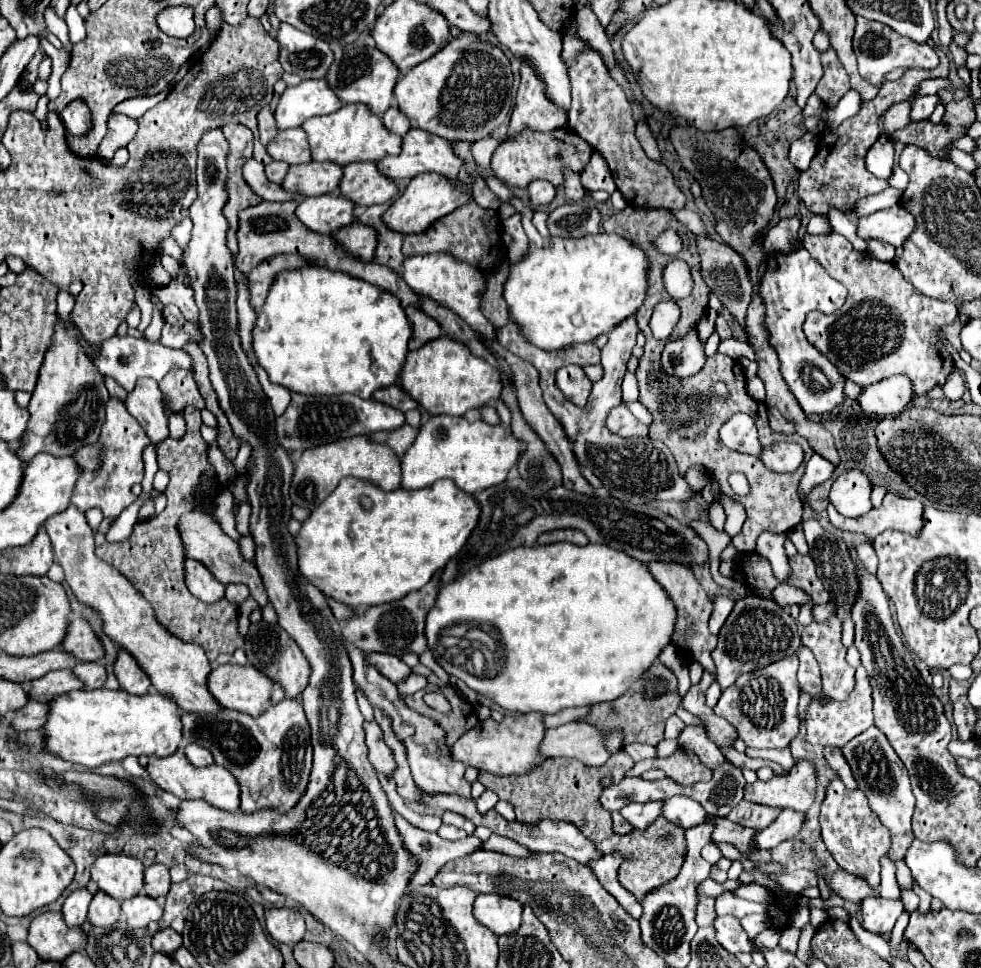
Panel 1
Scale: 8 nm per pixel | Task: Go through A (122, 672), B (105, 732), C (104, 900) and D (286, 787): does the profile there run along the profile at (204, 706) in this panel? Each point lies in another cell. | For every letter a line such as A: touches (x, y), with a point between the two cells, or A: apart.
A: touches (140, 666)
B: touches (169, 696)
C: apart
D: touches (202, 713)

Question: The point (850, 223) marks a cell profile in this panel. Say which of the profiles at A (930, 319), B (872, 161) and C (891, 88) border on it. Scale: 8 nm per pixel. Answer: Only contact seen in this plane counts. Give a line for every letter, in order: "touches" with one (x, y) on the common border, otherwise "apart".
A: touches (850, 242)
B: apart
C: touches (839, 211)

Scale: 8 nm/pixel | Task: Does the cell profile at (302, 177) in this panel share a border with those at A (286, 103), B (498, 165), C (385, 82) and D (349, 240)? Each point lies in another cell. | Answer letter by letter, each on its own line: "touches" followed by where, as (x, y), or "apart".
A: apart
B: apart
C: apart
D: apart

